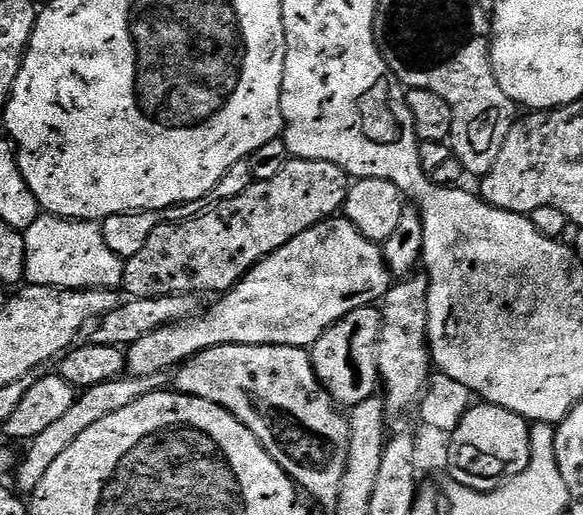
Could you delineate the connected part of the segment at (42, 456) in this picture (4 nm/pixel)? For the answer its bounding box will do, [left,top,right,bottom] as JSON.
[16,373,167,496]

